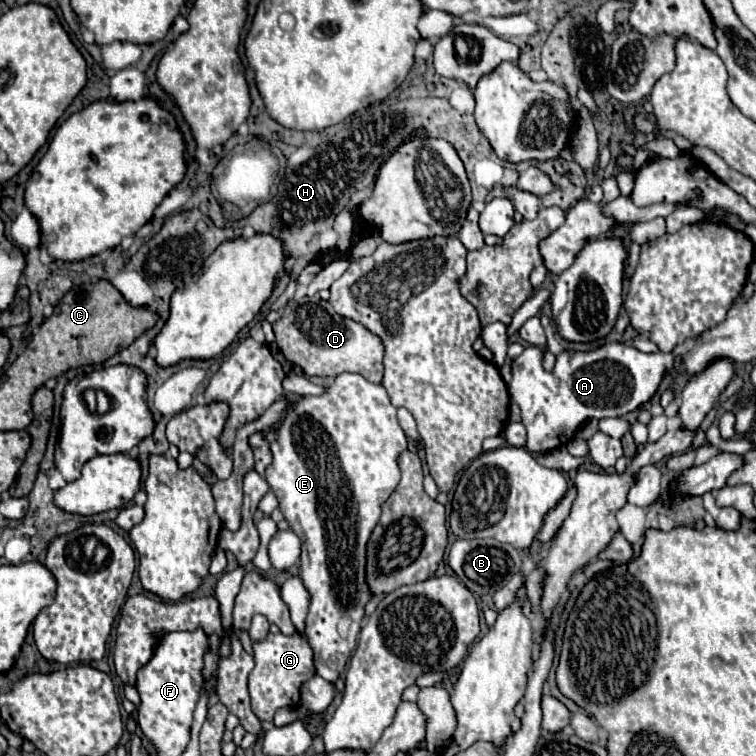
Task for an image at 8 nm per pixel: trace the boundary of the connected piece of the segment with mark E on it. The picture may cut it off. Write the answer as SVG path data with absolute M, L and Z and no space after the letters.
M339 373L335 377L333 385L329 385L325 393L321 393L321 395L301 395L301 397L289 401L289 407L285 411L285 419L277 427L271 427L267 433L263 433L263 437L269 443L269 449L271 449L271 455L273 455L271 465L265 469L265 479L267 479L271 491L275 493L277 501L279 501L279 509L281 509L285 521L289 523L289 529L301 539L301 571L299 571L299 575L305 581L307 591L311 593L311 607L309 607L309 615L307 615L307 629L305 629L303 635L305 635L305 639L309 641L309 645L311 645L311 649L315 653L313 661L315 661L317 675L321 675L323 679L335 683L337 677L339 677L339 673L345 669L351 653L357 647L357 637L359 637L361 623L363 623L363 617L365 617L365 605L373 597L373 593L371 593L371 589L369 589L369 585L365 581L367 541L371 537L373 527L379 523L383 503L391 497L391 493L395 491L395 487L397 487L397 483L401 479L401 471L399 471L397 459L407 449L407 435L403 433L403 429L397 423L397 409L391 405L385 387L367 381L359 373Z

